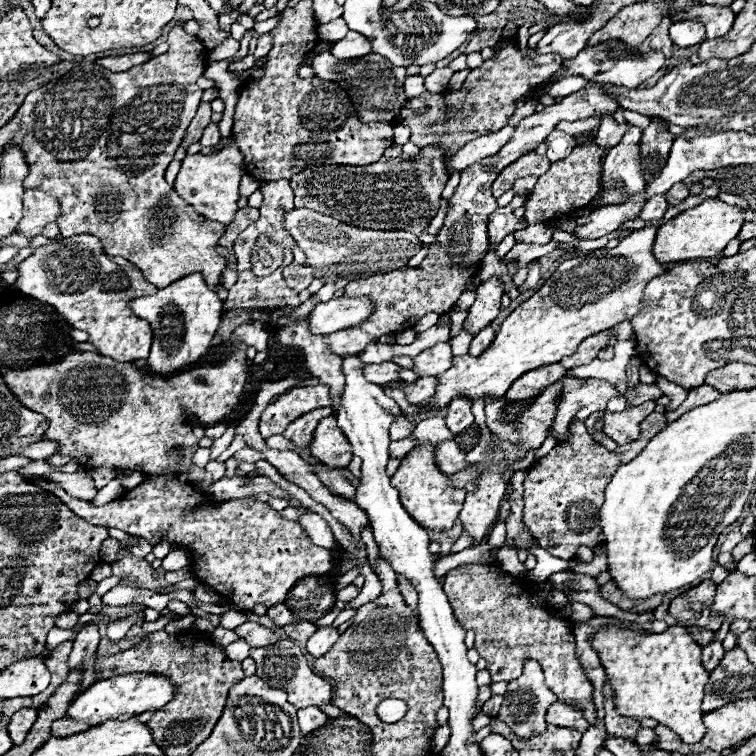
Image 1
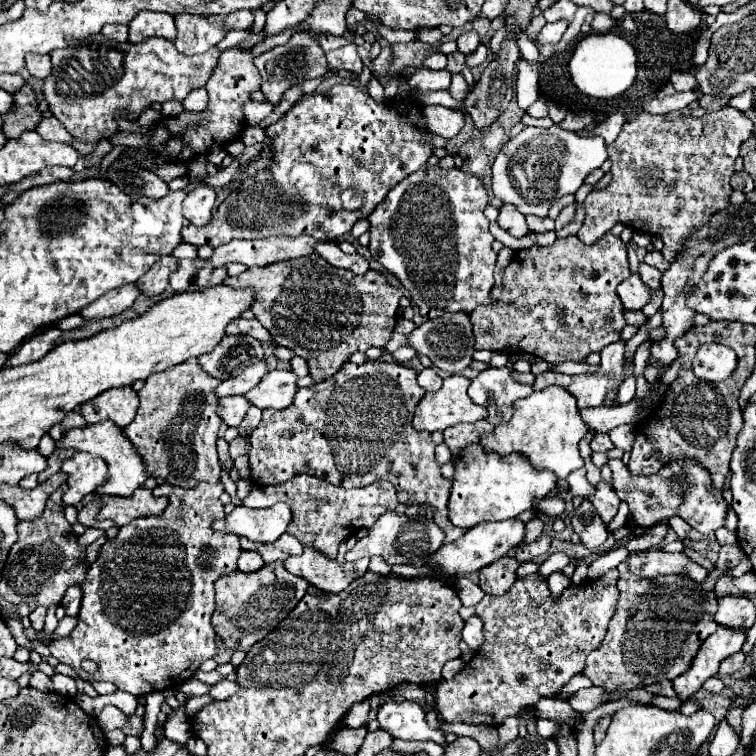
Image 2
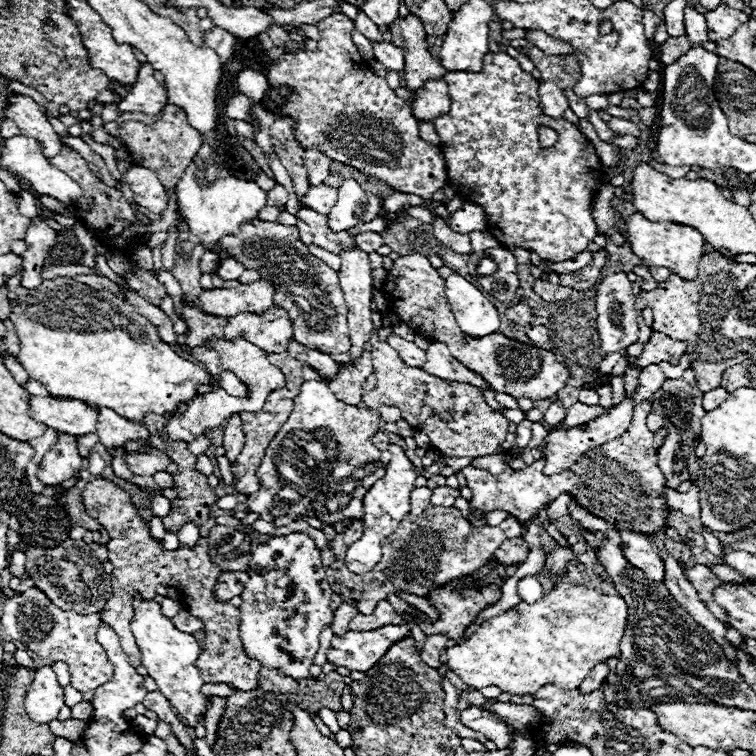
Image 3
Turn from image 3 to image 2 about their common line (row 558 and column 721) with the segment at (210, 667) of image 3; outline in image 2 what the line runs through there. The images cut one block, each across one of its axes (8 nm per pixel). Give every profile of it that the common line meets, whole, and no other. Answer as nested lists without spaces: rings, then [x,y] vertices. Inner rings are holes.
[[[722,108],[716,112],[708,112],[702,118],[678,116],[674,120],[666,120],[664,116],[652,116],[646,112],[638,112],[632,122],[626,122],[616,142],[608,146],[608,154],[612,160],[612,182],[602,190],[592,190],[586,200],[586,220],[578,230],[578,238],[584,244],[594,244],[600,236],[612,230],[616,224],[630,226],[638,232],[652,234],[664,242],[662,254],[664,258],[676,260],[680,250],[684,250],[684,240],[692,236],[700,224],[706,224],[714,212],[724,210],[730,204],[730,176],[736,172],[734,162],[740,156],[740,144],[754,134],[754,122],[740,110]]]

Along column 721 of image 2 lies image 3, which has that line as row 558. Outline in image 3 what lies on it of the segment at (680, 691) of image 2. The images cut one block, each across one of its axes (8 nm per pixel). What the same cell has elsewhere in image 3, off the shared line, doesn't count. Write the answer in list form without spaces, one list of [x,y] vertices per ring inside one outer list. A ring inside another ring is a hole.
[[[620,532],[622,536],[622,542],[626,544],[626,560],[634,566],[634,568],[640,568],[648,580],[652,582],[664,582],[664,560],[660,558],[660,552],[658,548],[646,538],[646,536],[640,536],[640,534],[634,534],[634,532]]]

